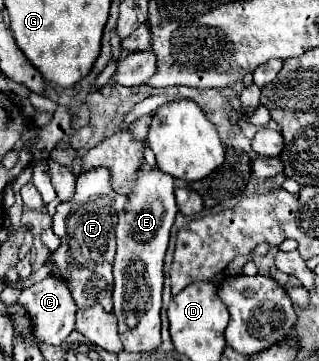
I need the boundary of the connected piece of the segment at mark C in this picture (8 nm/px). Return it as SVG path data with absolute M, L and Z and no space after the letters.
M51 272L51 276L47 276L45 280L41 280L41 282L33 284L33 286L27 286L25 290L21 290L19 304L23 308L27 308L27 314L33 316L33 320L35 320L35 336L37 336L37 342L61 344L73 332L77 306L75 306L75 300L71 296L69 284L61 276L57 276L57 274Z

